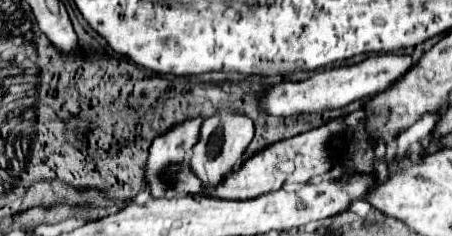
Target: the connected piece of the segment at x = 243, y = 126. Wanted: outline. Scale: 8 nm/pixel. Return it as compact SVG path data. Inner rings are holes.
M219 111L217 115L203 121L199 141L195 143L187 165L193 171L193 175L203 181L205 189L217 185L225 179L225 173L231 173L235 165L241 161L251 139L253 139L253 121L249 117L233 115L229 111Z

